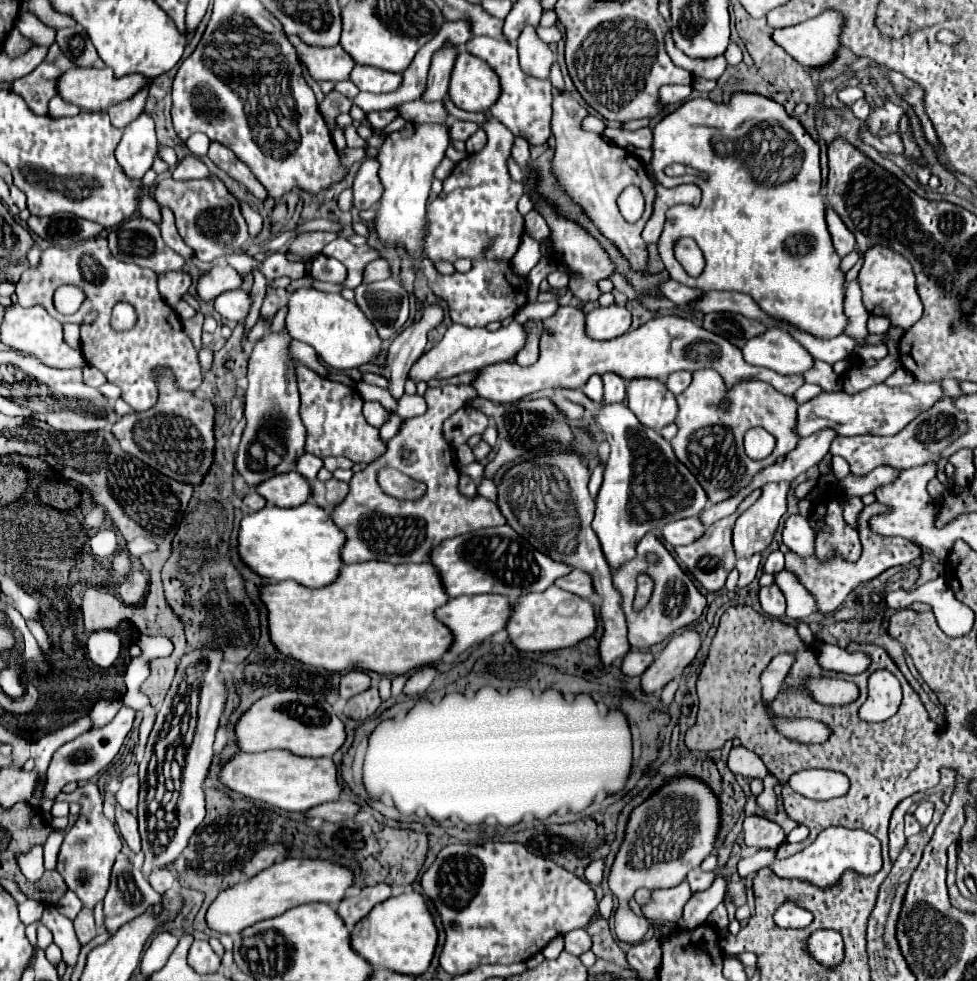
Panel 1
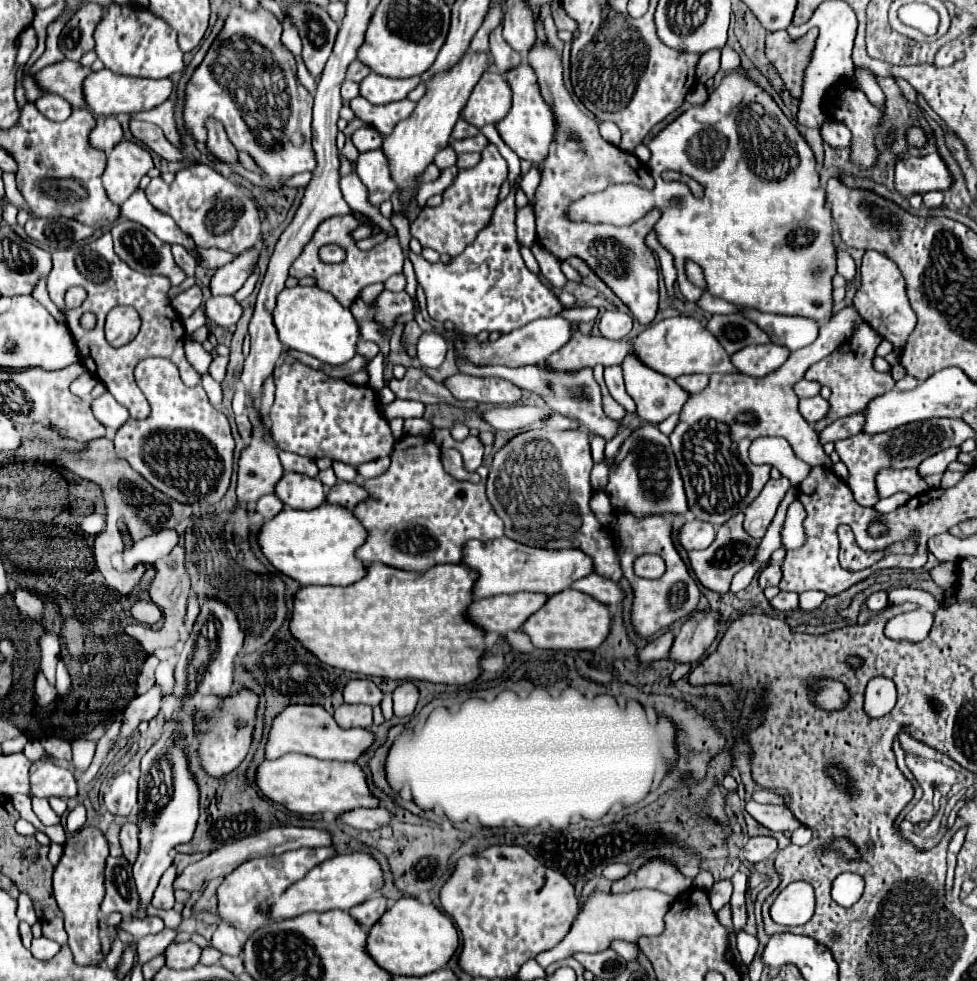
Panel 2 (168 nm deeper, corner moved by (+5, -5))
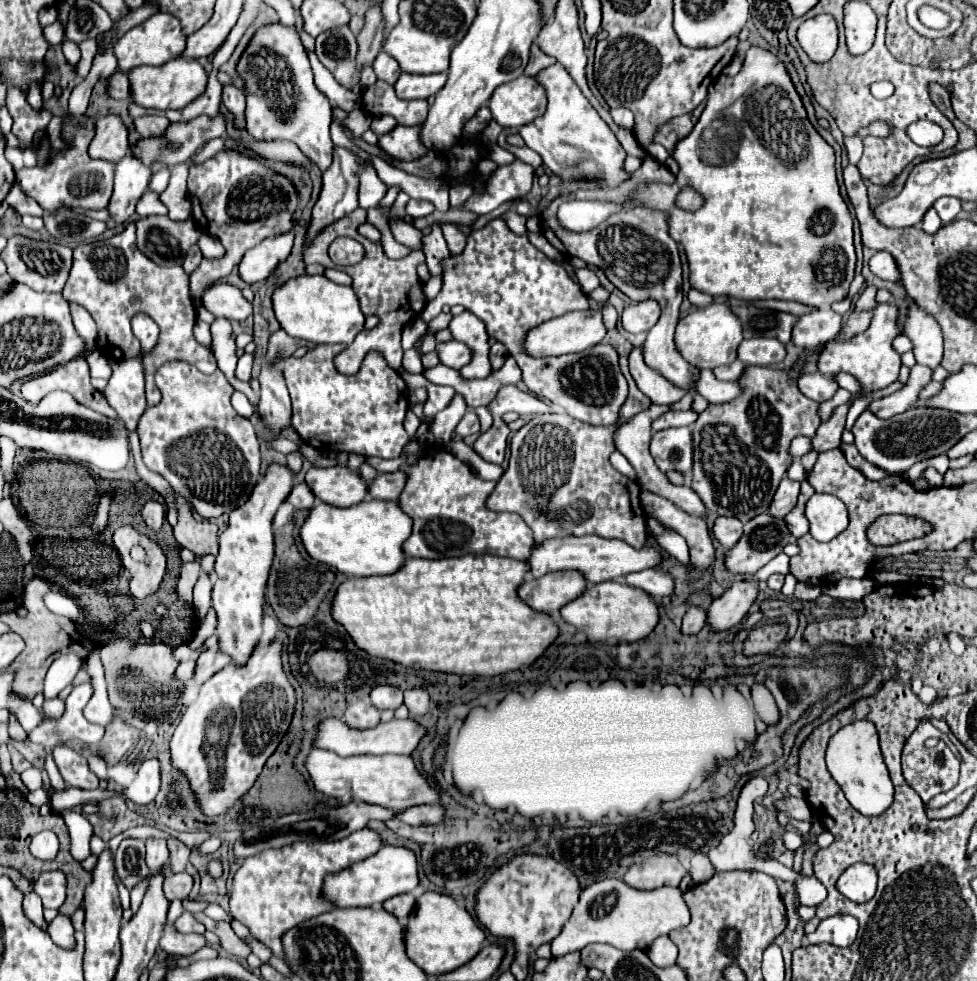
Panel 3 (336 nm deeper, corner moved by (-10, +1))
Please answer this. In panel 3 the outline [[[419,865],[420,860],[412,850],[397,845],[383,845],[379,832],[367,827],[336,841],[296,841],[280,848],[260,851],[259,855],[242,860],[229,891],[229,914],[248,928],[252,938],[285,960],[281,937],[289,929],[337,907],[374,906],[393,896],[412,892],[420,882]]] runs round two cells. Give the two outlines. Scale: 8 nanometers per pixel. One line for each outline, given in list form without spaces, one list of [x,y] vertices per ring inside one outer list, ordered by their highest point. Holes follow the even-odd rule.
[[[364,827],[336,841],[296,841],[280,848],[260,851],[259,855],[243,859],[233,876],[229,914],[248,928],[252,938],[285,960],[281,944],[283,934],[305,920],[337,909],[324,895],[325,878],[350,868],[356,862],[367,860],[382,848],[379,832]]]
[[[383,845],[377,854],[369,856],[367,860],[361,860],[342,872],[327,876],[323,886],[324,895],[340,908],[382,904],[393,896],[412,892],[419,885],[419,865],[420,860],[412,850],[397,845]]]

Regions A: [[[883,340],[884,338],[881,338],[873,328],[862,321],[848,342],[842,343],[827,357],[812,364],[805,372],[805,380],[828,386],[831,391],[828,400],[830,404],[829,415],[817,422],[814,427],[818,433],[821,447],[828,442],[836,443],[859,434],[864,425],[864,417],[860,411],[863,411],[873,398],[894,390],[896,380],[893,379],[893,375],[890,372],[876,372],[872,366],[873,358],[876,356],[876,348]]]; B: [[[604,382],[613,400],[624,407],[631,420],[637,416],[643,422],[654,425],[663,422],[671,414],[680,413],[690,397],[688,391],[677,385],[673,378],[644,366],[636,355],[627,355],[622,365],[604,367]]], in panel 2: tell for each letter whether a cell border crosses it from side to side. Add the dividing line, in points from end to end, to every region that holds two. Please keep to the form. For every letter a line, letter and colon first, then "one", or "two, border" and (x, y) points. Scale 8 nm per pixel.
A: two, border (859, 413), (850, 413), (836, 417), (817, 432)
B: two, border (622, 365), (621, 373), (625, 392), (634, 403), (636, 415)

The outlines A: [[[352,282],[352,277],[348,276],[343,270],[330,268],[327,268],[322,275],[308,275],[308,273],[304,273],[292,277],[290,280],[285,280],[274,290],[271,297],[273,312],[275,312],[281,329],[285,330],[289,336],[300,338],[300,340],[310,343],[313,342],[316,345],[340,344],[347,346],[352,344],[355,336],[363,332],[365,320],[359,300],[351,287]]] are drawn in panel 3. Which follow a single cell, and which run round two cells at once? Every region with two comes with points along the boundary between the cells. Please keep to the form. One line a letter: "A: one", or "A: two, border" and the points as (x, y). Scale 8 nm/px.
A: two, border (322, 273), (335, 283), (350, 286)

